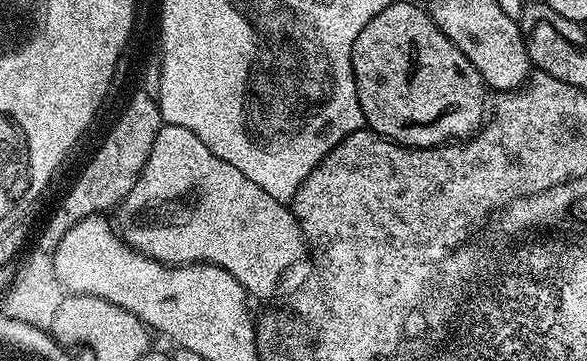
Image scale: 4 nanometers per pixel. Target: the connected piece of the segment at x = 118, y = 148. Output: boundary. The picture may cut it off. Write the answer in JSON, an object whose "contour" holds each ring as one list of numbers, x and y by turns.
{"contour":[[142,89,136,90,130,104,122,111,122,116,114,123,114,128,106,135,106,140,98,147,98,152,86,163,86,168,74,179,74,184,65,188,70,199,62,203,62,211,58,211,58,219,50,223,50,231,37,250,53,253,64,233,72,229,80,221,93,215,106,213,106,210,117,208,124,196,136,185,144,165,148,161,148,153,152,153,152,141,156,141,156,133,161,129,162,114,158,108,157,98,148,96]]}

